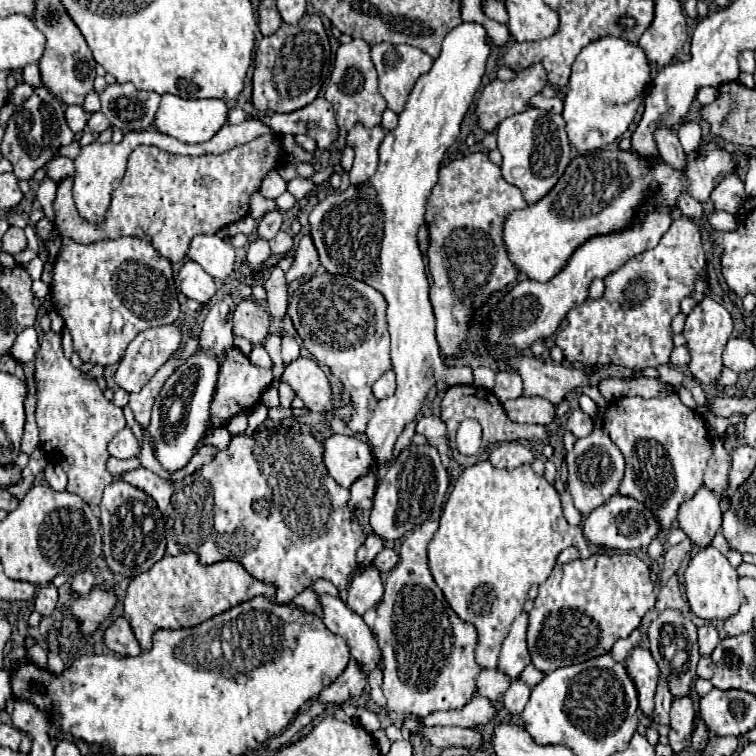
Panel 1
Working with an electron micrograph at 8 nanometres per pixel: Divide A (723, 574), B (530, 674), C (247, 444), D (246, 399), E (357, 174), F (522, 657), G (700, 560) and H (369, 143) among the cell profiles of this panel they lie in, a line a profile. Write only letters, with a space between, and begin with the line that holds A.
A G
B
C
D
E H
F

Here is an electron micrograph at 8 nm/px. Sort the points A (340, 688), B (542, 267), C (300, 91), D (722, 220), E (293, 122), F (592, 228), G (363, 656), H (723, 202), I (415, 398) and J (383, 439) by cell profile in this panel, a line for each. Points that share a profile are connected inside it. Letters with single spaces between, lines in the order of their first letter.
A
B F
C
D
E
G
H
I J

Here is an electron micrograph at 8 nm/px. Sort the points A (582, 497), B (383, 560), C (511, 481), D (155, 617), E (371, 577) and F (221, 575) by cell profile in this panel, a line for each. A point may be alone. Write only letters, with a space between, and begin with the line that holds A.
A
B
C
D F
E

